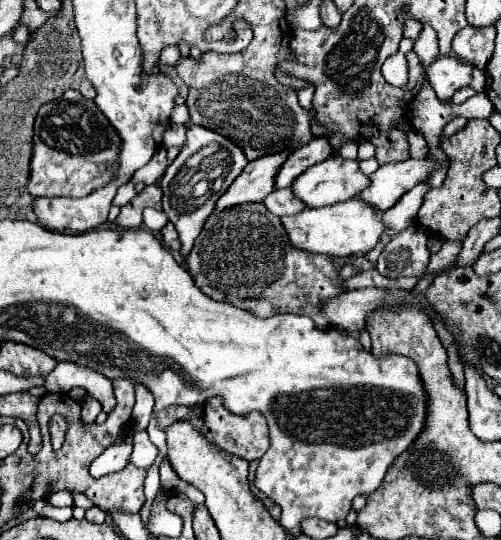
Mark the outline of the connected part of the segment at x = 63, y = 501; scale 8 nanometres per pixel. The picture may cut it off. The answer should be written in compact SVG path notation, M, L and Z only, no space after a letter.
M55 491L55 493L49 493L45 497L45 501L53 507L73 507L73 499L71 499L71 493L69 491Z

